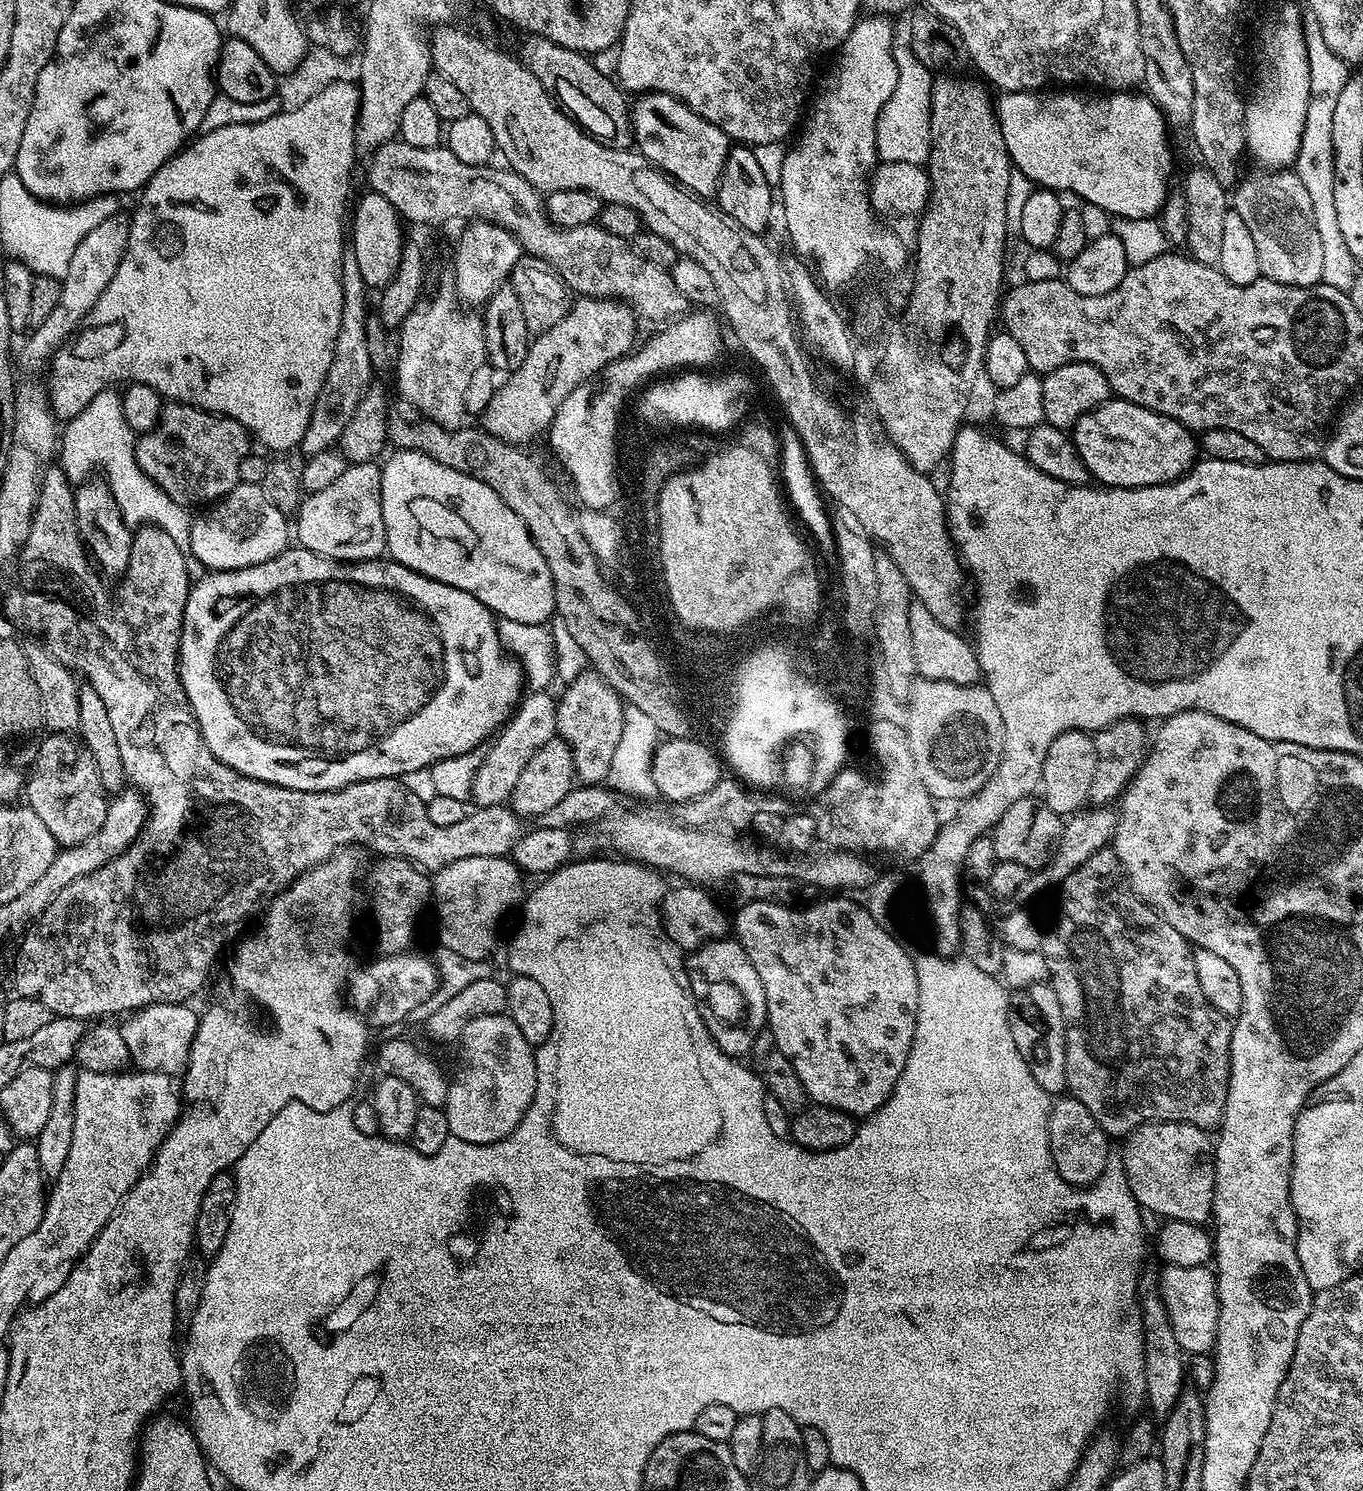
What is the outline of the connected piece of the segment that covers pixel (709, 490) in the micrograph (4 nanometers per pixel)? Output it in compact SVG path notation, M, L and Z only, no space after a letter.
M721 447L717 456L704 456L695 466L672 474L661 485L656 497L660 554L658 568L667 589L667 602L671 611L686 627L697 628L700 634L723 634L722 632L732 632L735 628L742 627L747 620L772 610L772 596L776 596L780 580L784 580L784 576L788 576L788 572L792 572L796 564L800 564L800 548L796 548L796 540L792 540L792 532L788 532L788 524L784 524L784 516L780 516L779 504L780 500L776 500L776 488L772 488L772 479L768 477L768 468L764 468L764 464L756 460L756 456L744 452L744 448L732 448L732 452L728 452Z

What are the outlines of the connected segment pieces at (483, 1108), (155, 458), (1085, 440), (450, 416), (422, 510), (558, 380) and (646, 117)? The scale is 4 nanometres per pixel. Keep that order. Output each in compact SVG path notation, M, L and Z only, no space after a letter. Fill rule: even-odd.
M512 1017L474 1018L458 1041L460 1069L451 1077L443 1105L448 1130L462 1142L489 1144L506 1138L522 1122L536 1089L536 1053Z
M165 403L160 420L136 441L136 461L170 499L185 506L195 500L215 502L240 483L238 466L249 456L250 437L238 420L195 408L192 404Z
M1109 398L1102 406L1086 413L1070 435L1089 473L1109 488L1168 484L1187 476L1198 460L1198 440L1191 428L1119 398Z
M451 287L444 288L428 305L412 309L398 329L400 335L400 353L395 353L396 388L400 396L412 408L417 408L419 415L425 420L433 420L443 428L459 428L465 423L464 395L466 386L478 370L486 362L486 342L484 341L484 322L475 311L460 312L461 305Z
M396 450L391 454L393 456L388 461L383 461L382 464L382 522L386 530L387 555L418 574L434 578L446 586L466 590L466 594L474 594L474 598L478 598L478 602L486 605L497 617L523 624L543 624L551 621L556 610L556 599L554 598L554 582L550 574L550 566L546 562L546 558L542 558L538 546L532 541L524 519L518 514L514 514L514 510L510 510L510 506L506 506L506 502L502 502L502 498L498 498L498 494L494 494L494 490L490 486L478 482L478 478L470 478L458 470L442 466L442 462L421 452Z
M602 296L577 299L557 324L529 343L522 366L505 379L508 380L505 384L503 381L497 387L482 413L484 431L517 446L527 445L527 440L534 439L539 432L540 435L547 433L558 406L566 402L575 388L592 379L601 368L633 351L637 343L636 323L632 309L619 300Z
M646 92L637 95L635 100L630 108L630 132L634 137L634 144L636 140L635 147L640 155L645 156L653 168L658 168L671 176L676 183L681 184L689 192L701 198L711 197L720 184L720 175L728 157L730 147L728 136L718 126L706 122L706 118L690 110L690 106L686 106L665 92Z

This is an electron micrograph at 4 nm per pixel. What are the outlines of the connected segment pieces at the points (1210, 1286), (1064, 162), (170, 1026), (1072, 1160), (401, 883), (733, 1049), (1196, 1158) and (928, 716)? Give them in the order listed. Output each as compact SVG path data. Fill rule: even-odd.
M1167 1265L1159 1273L1160 1297L1174 1326L1174 1338L1185 1353L1211 1353L1216 1346L1216 1327L1220 1317L1220 1299L1216 1296L1216 1273L1211 1267L1191 1268L1190 1266Z
M1033 90L1030 92L1004 92L1001 95L1001 100L997 99L995 101L994 107L996 109L996 118L1000 121L1000 129L1002 130L1002 138L1006 142L1006 150L1008 151L1008 156L1012 160L1012 166L1015 171L1021 172L1032 181L1033 185L1039 186L1041 188L1051 188L1053 192L1057 194L1065 194L1064 192L1073 192L1076 196L1081 196L1079 199L1085 204L1093 204L1094 206L1102 206L1102 210L1106 210L1108 215L1113 218L1119 218L1121 220L1136 220L1136 219L1146 219L1148 217L1155 217L1159 213L1160 209L1164 206L1164 201L1168 199L1170 195L1170 189L1168 189L1168 179L1172 176L1172 148L1168 145L1168 132L1170 133L1170 125L1164 115L1161 112L1160 107L1154 103L1151 96L1147 94L1141 94L1139 96L1139 91L1136 90L1116 90L1108 94L1100 94L1104 96L1087 96L1087 91L1084 90Z
M146 1004L136 1011L127 1013L121 1020L123 1021L119 1021L118 1030L128 1047L128 1059L137 1069L162 1072L176 1078L187 1068L192 1039L196 1033L196 1027L200 1025L200 1016L192 1009L192 1006L188 1004Z
M1065 1098L1051 1105L1048 1114L1048 1137L1050 1138L1050 1154L1058 1174L1067 1184L1087 1186L1096 1183L1096 1179L1104 1173L1110 1151L1110 1138L1094 1122L1094 1114L1082 1106L1082 1102Z
M380 856L377 859L377 864L373 866L368 872L368 896L372 899L372 920L376 923L376 944L381 948L380 952L385 956L396 956L400 952L409 951L413 946L412 939L416 936L416 919L424 912L424 907L429 907L430 901L433 899L432 895L432 880L429 873L423 868L417 868L415 864L410 863L408 860L403 860L400 856Z
M735 938L708 940L687 957L688 986L700 1005L700 1016L710 1030L712 1040L727 1056L748 1054L758 1032L767 1025L766 990L754 970L754 962Z
M1153 1122L1151 1124L1141 1124L1131 1136L1127 1137L1125 1148L1122 1148L1122 1159L1124 1161L1124 1169L1126 1170L1126 1178L1130 1182L1130 1190L1134 1194L1134 1198L1140 1203L1141 1209L1145 1213L1153 1212L1154 1215L1160 1216L1164 1220L1181 1220L1182 1222L1190 1222L1191 1224L1199 1224L1201 1226L1209 1223L1212 1215L1212 1199L1214 1198L1214 1186L1216 1185L1216 1154L1214 1151L1213 1141L1208 1140L1209 1133L1205 1129L1194 1126L1193 1124L1177 1124L1175 1122Z
M917 678L906 697L906 727L911 753L923 786L937 801L963 802L998 770L1004 723L994 694L983 683L955 684Z

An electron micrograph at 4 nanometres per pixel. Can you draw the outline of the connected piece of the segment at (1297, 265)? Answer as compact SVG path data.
M1260 170L1257 173L1257 176L1241 179L1235 185L1230 204L1235 212L1242 214L1254 238L1261 277L1299 288L1321 283L1325 274L1322 270L1322 238L1318 238L1318 226L1314 226L1314 206L1310 203L1306 186L1302 186L1302 178L1298 178L1292 170Z

